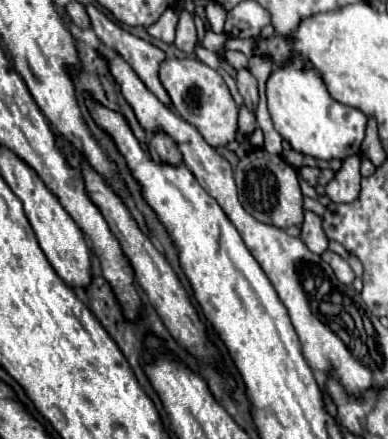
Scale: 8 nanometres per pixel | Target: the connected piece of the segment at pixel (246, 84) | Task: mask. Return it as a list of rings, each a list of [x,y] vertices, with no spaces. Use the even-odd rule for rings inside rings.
[[[239,70],[237,74],[237,88],[245,100],[245,106],[255,112],[257,110],[257,102],[259,102],[259,94],[257,94],[257,80],[251,76],[249,70]]]

